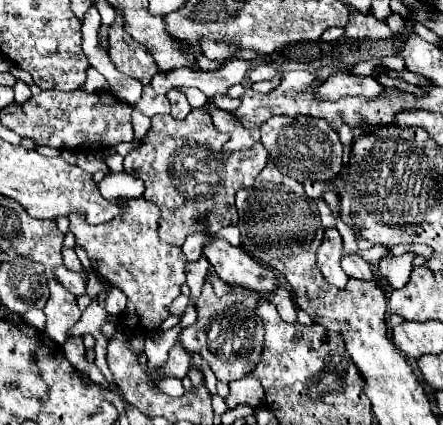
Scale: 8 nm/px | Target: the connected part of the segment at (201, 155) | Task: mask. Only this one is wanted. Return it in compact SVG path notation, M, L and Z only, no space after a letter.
M193 108L185 120L157 114L151 118L151 132L143 140L139 150L125 156L125 172L145 182L145 198L159 206L159 236L161 242L183 246L191 232L203 230L203 224L193 218L209 212L207 230L211 234L225 226L237 224L237 210L233 194L237 190L253 186L253 180L267 164L267 152L261 144L249 150L225 152L221 134L213 128L211 118Z

